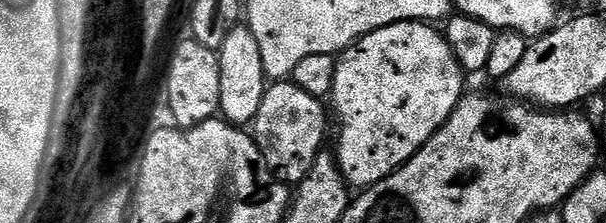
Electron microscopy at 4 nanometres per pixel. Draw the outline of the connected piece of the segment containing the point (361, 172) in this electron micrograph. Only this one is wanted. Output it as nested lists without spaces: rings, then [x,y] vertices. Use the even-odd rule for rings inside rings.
[[[427,21],[394,23],[361,37],[338,56],[329,96],[333,123],[339,126],[339,140],[333,146],[333,154],[352,188],[366,189],[380,183],[409,162],[445,125],[465,94],[463,66],[447,44],[446,34],[434,31],[431,26]]]

